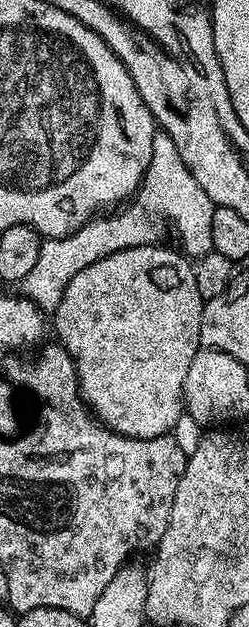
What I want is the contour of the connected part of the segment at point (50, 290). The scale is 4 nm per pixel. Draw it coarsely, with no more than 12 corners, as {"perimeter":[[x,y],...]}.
{"perimeter":[[157,130],[133,199],[45,238],[21,294],[54,312],[68,281],[167,219],[189,256],[213,250],[217,204]]}

